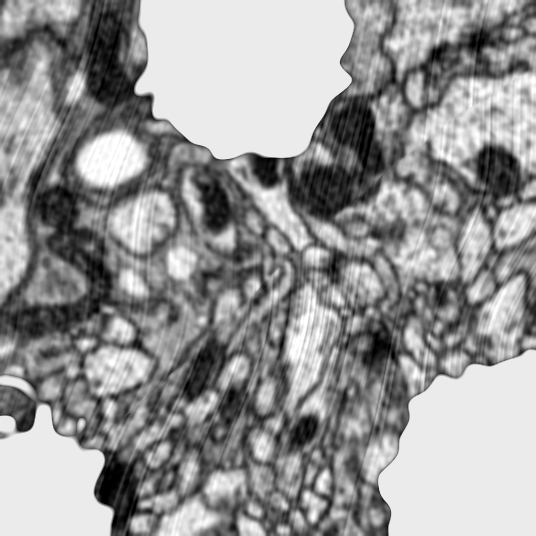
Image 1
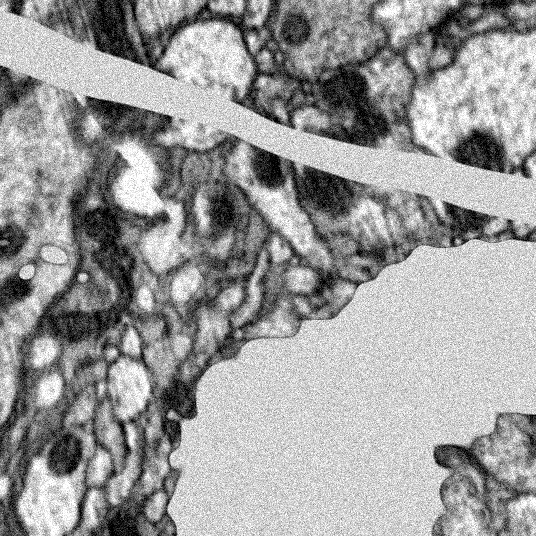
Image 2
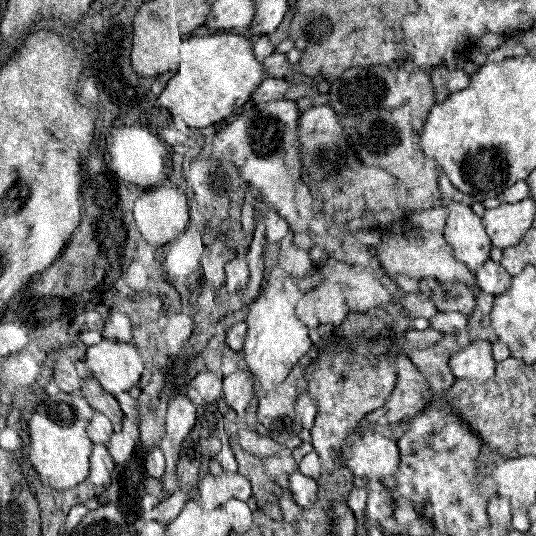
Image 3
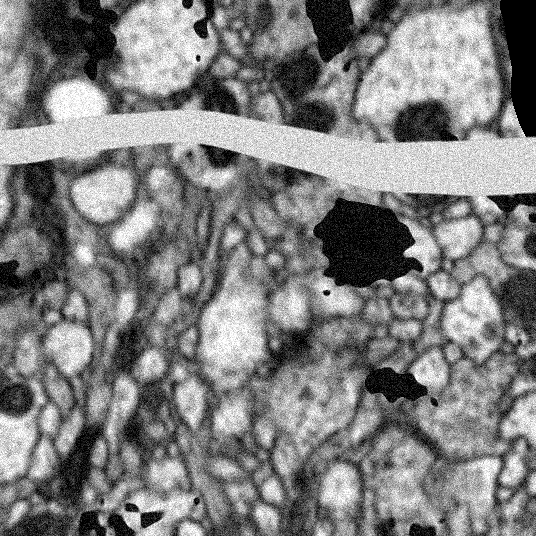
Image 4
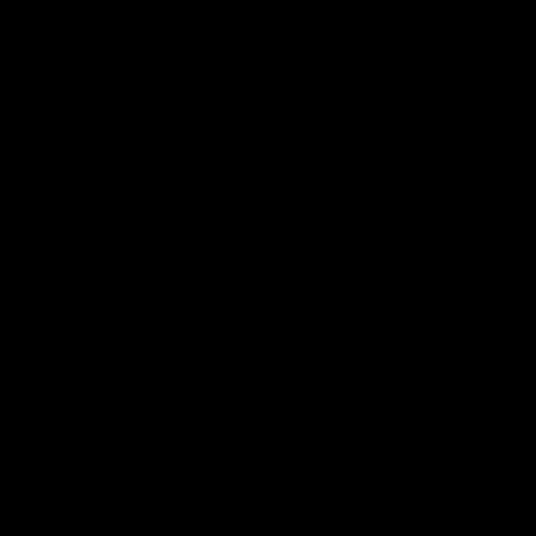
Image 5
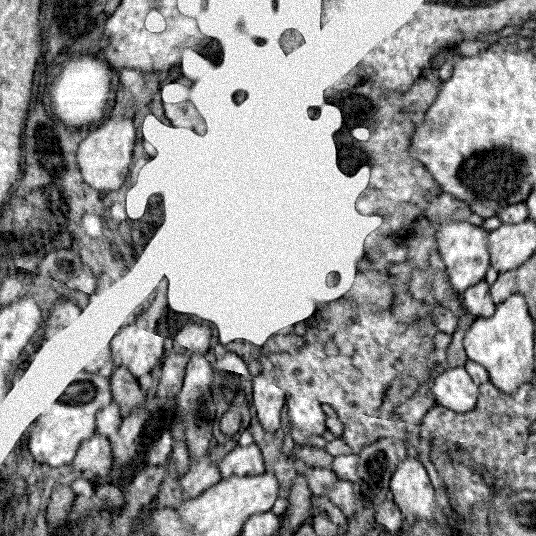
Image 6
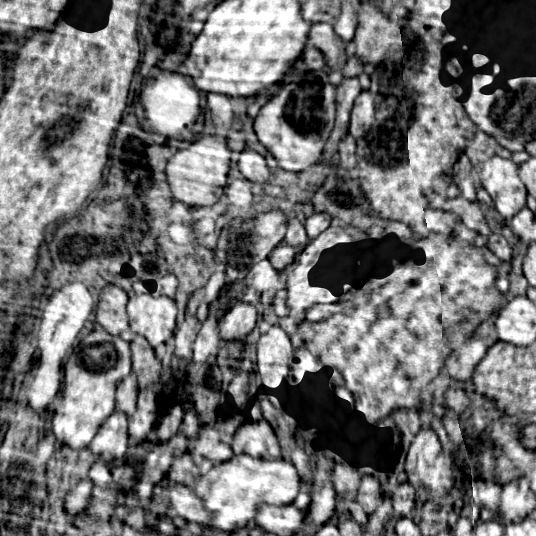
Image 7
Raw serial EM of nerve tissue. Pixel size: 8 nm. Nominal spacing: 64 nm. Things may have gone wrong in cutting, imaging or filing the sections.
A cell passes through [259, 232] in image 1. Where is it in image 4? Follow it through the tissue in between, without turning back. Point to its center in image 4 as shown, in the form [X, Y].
[204, 226]

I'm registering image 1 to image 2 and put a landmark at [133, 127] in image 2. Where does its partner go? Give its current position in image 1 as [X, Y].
[127, 113]

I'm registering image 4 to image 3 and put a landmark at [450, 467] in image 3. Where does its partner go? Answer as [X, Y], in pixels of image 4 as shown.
[409, 482]

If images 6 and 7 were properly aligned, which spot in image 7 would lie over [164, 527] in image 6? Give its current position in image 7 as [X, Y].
[175, 504]

